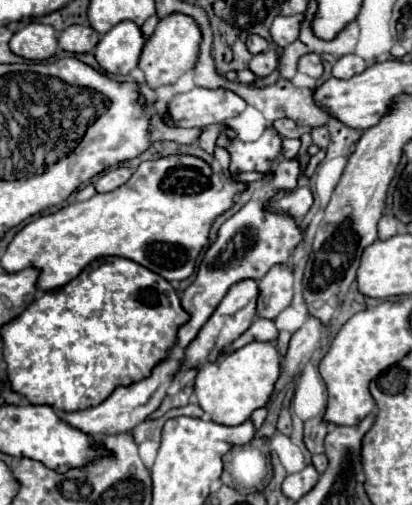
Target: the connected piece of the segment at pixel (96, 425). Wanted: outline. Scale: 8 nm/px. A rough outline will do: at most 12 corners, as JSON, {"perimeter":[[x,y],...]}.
{"perimeter":[[182,358],[116,388],[98,406],[60,412],[92,436],[130,432],[162,404]]}

